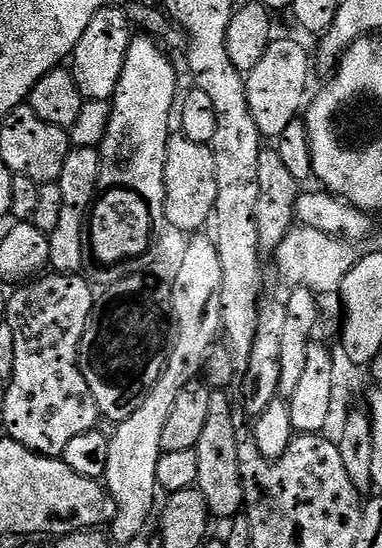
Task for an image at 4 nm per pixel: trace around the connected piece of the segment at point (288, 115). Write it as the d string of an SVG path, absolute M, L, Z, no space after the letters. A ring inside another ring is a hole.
M282 38L279 42L278 39L271 41L268 52L264 52L264 60L245 75L248 108L263 139L277 140L280 132L284 132L284 128L303 113L306 89L310 86L310 66L312 70L311 51L309 54L300 43Z

